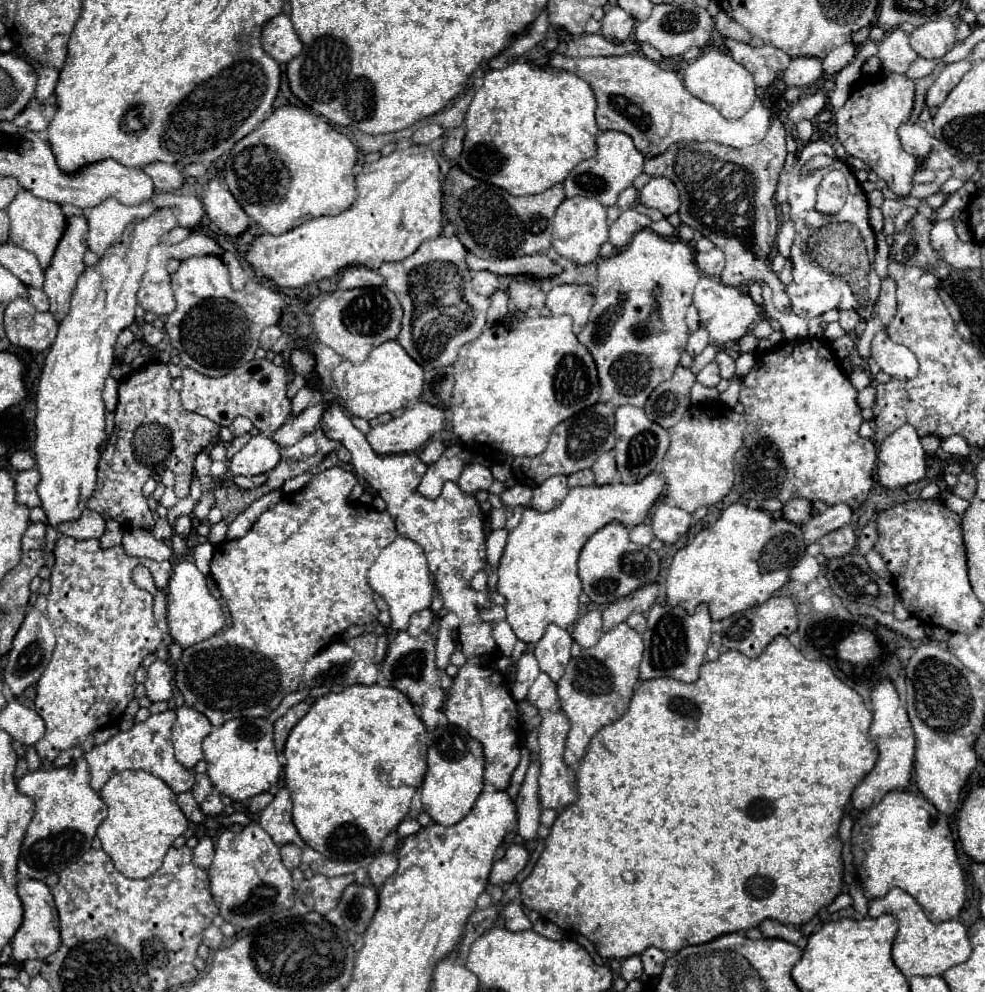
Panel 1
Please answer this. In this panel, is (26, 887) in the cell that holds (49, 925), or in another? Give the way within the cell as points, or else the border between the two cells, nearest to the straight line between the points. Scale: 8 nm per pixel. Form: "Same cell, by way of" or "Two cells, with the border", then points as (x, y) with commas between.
Same cell, by way of (33, 917), (40, 894)

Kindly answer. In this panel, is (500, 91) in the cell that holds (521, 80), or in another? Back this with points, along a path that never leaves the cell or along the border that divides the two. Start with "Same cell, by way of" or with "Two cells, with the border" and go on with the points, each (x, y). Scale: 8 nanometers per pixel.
Same cell, by way of (513, 93)

